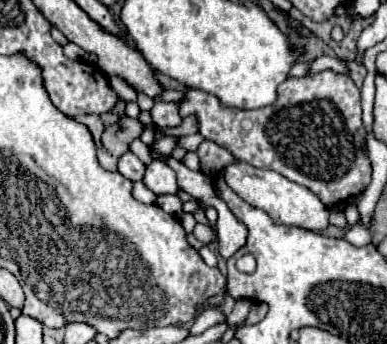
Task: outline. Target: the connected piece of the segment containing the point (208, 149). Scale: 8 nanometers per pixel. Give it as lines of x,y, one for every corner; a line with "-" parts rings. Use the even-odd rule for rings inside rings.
209,140
199,144
197,154
201,158
201,170
207,172
209,176
217,176
217,172
221,168
237,162
237,158
233,158
233,154
229,154
229,150
225,150
223,146
217,146
215,142
209,142

